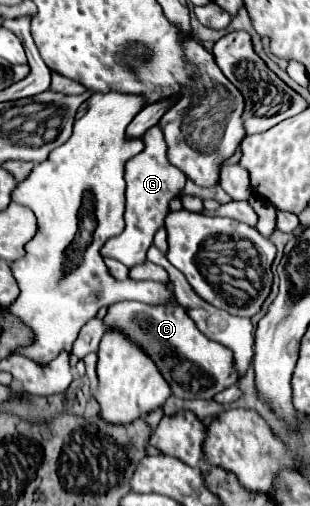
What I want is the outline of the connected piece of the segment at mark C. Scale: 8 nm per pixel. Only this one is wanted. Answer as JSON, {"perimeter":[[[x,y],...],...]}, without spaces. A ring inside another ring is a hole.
{"perimeter":[[[117,302],[109,306],[105,326],[117,326],[125,330],[133,342],[137,342],[159,366],[161,374],[173,388],[177,398],[205,398],[211,400],[215,394],[239,382],[239,372],[233,368],[233,352],[223,344],[205,338],[195,322],[185,314],[183,306],[145,306],[143,302]]]}

